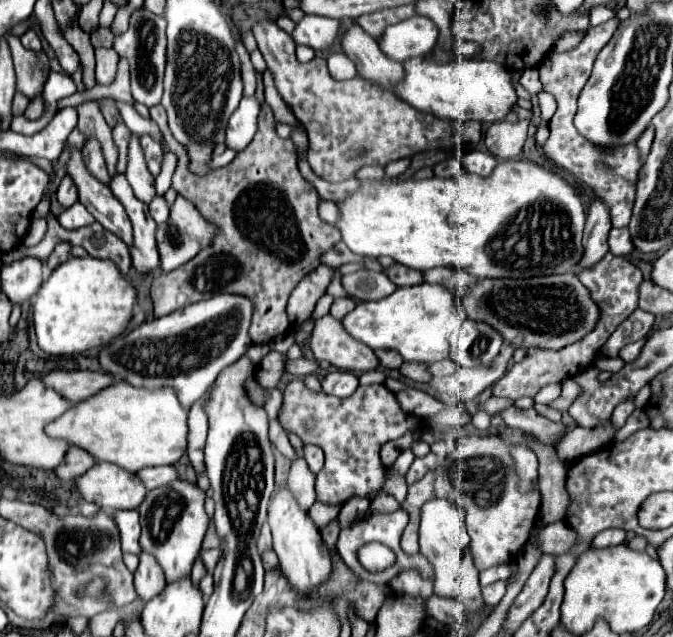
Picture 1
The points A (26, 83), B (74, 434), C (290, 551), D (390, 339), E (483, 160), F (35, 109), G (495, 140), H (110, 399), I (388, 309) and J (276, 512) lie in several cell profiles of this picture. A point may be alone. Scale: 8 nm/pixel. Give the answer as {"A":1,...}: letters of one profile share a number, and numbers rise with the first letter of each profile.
{"A":1,"B":2,"C":3,"D":4,"E":5,"F":6,"G":7,"H":2,"I":4,"J":3}

